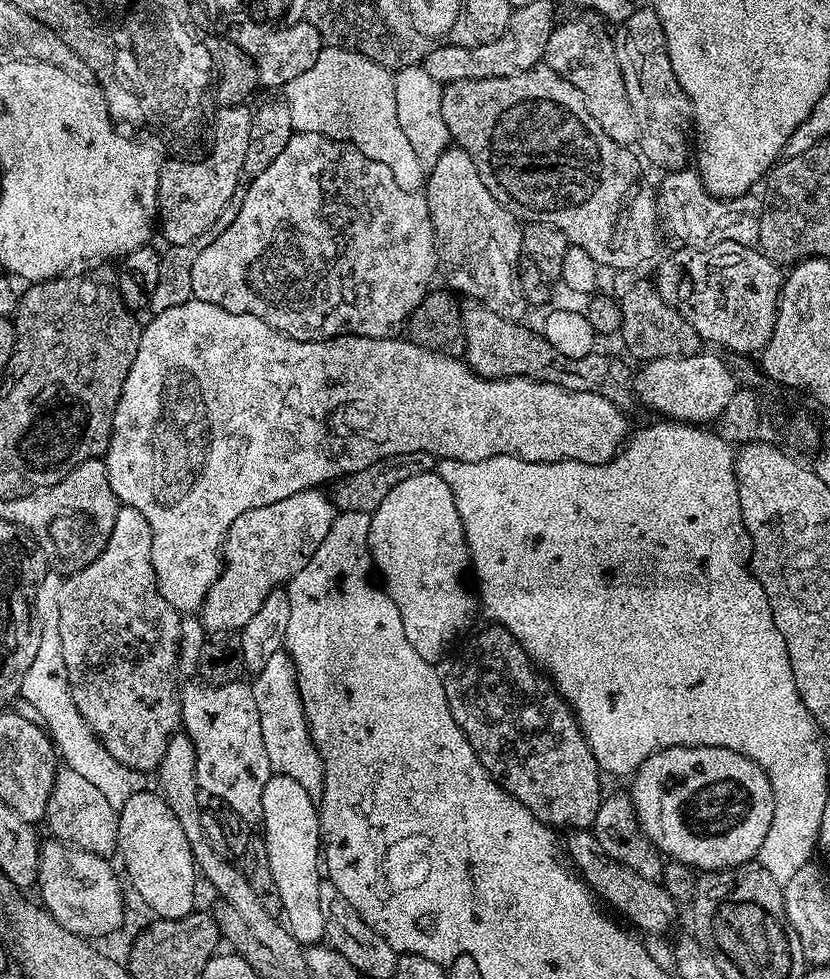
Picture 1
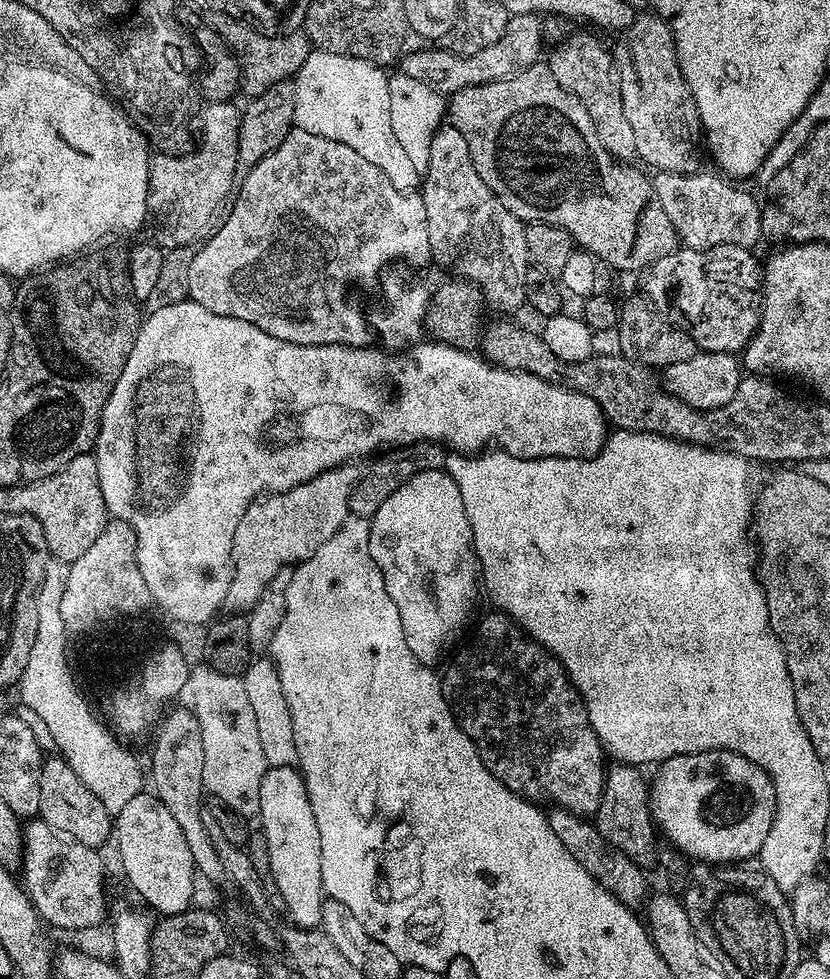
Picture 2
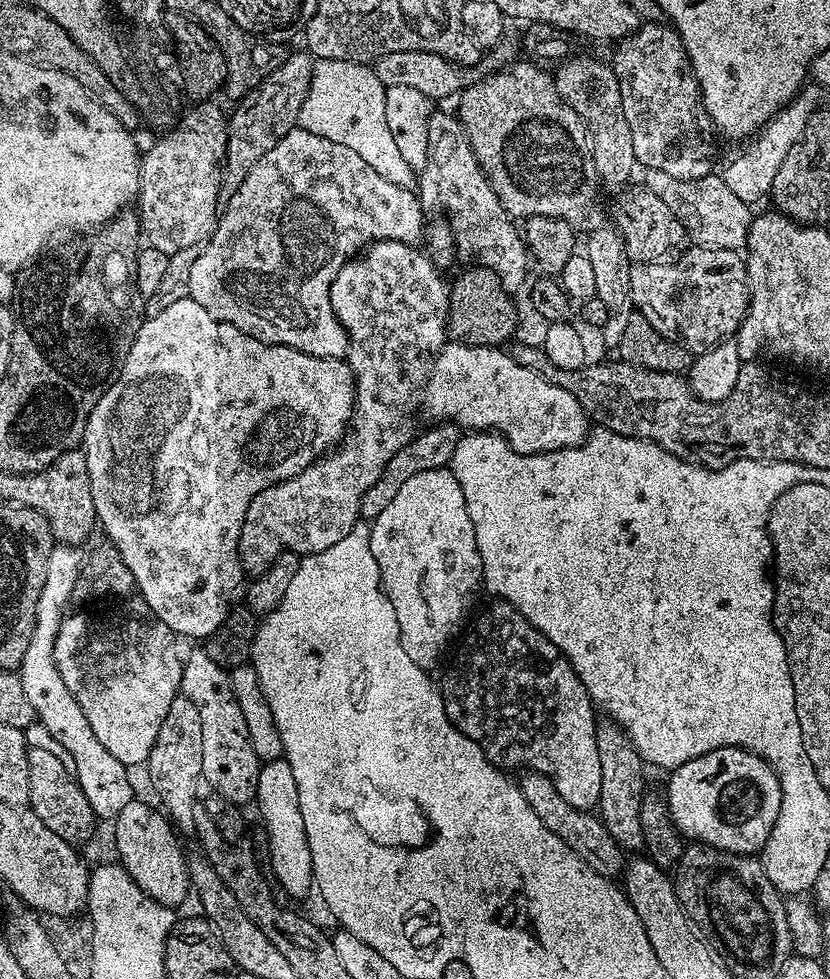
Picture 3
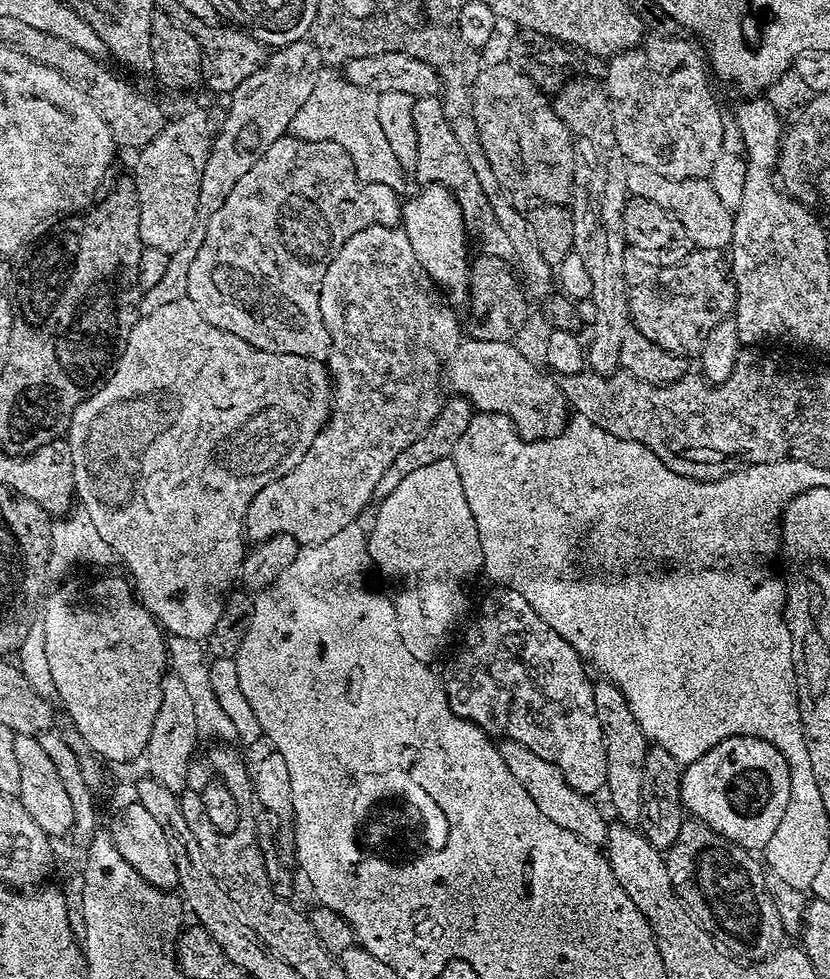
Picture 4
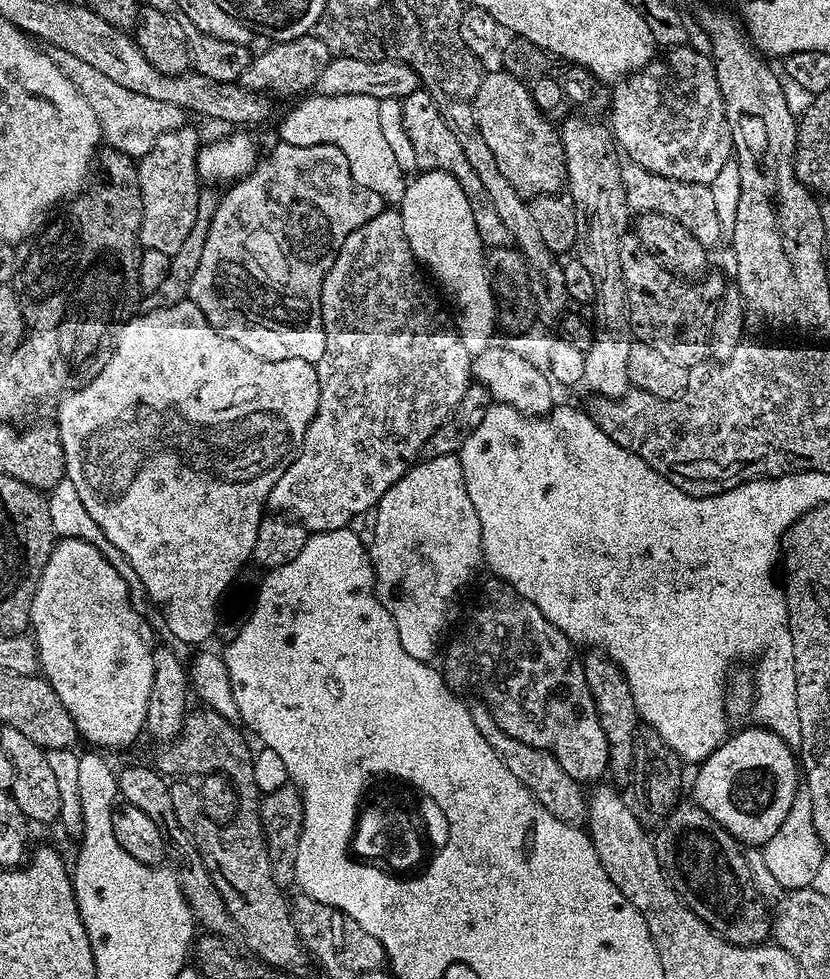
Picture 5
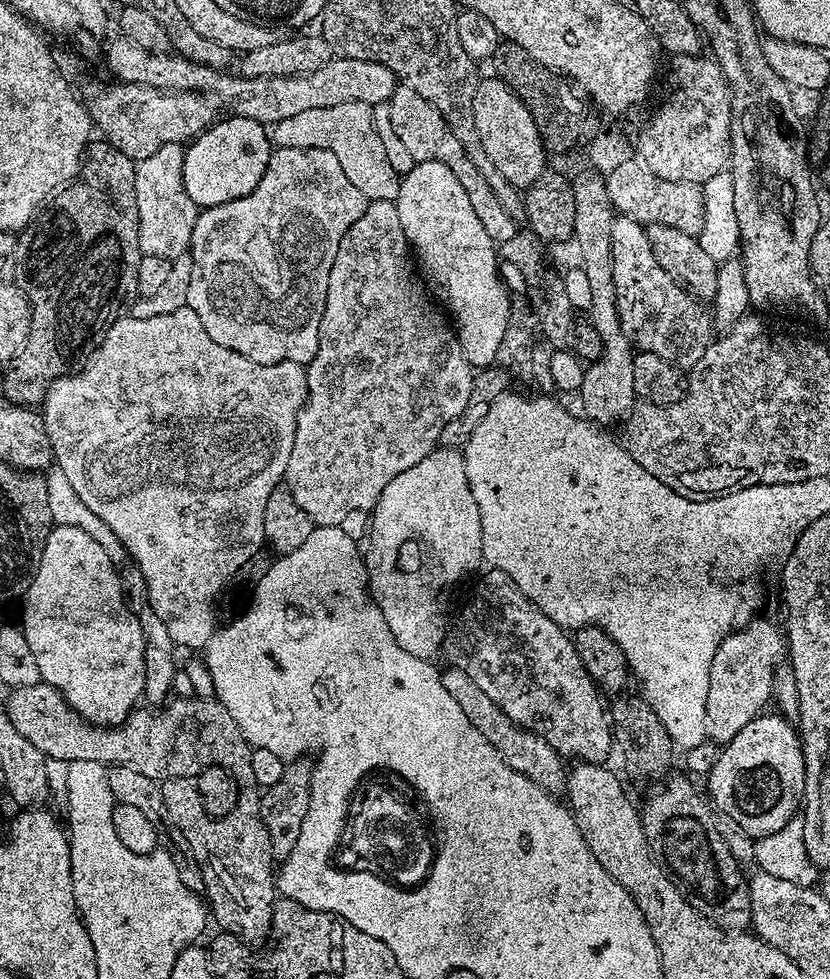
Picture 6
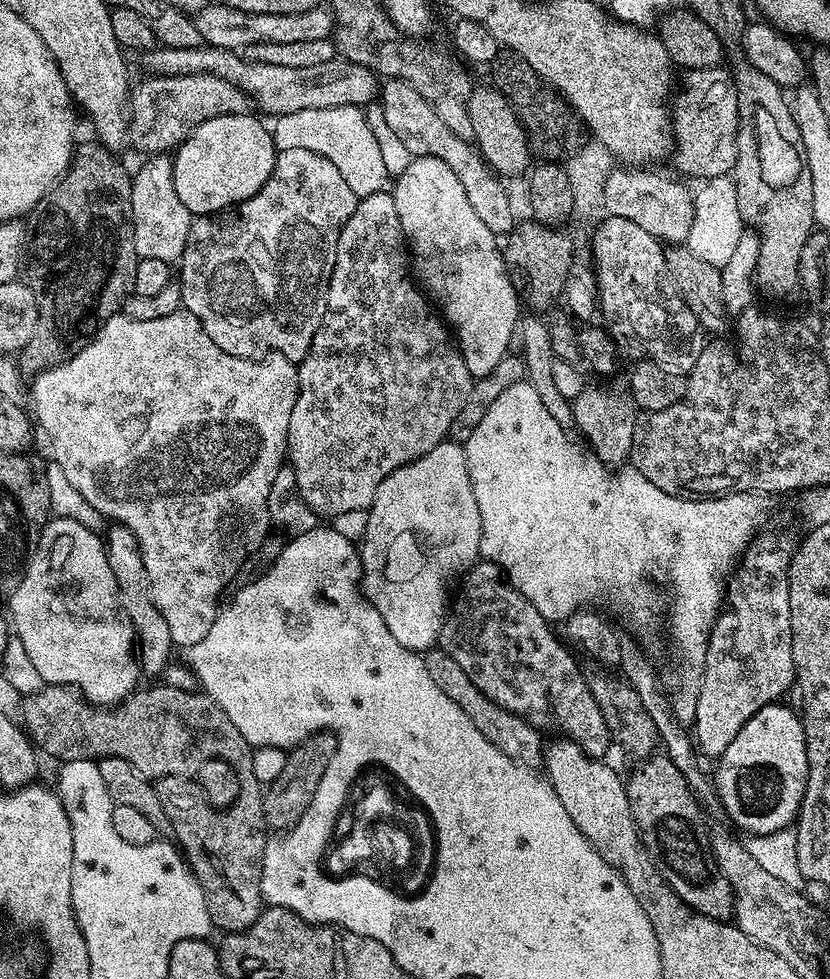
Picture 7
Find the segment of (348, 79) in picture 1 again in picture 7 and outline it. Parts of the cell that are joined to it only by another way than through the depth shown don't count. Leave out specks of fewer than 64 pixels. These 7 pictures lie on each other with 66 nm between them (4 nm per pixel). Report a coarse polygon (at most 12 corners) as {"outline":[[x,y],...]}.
{"outline":[[363,107],[279,117],[277,150],[334,162],[357,198],[387,192],[378,138]]}

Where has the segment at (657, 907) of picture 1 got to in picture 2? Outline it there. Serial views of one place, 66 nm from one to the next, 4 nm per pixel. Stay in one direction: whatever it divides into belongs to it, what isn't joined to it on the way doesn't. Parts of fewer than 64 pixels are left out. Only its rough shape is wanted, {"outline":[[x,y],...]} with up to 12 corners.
{"outline":[[553,807],[558,842],[602,887],[633,910],[645,873],[610,848],[595,823]]}

